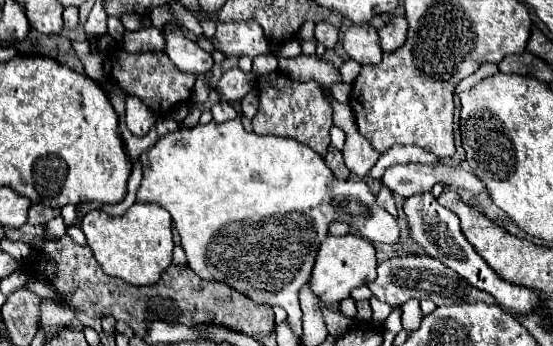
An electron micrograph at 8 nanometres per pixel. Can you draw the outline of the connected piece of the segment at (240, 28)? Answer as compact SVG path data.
M253 20L241 22L217 22L215 38L219 40L221 52L225 56L261 56L269 52L269 42L263 34L263 28Z

